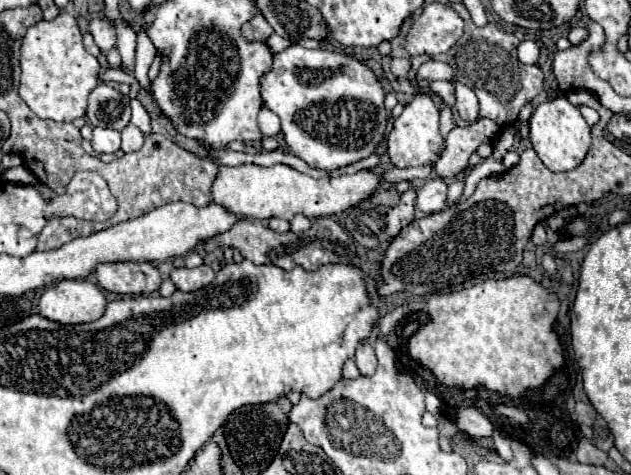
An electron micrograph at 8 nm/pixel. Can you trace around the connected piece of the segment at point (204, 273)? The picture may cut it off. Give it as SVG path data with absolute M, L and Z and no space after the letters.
M201 265L195 269L173 269L171 271L171 281L179 291L199 291L201 287L209 285L215 279L215 273L209 265Z

